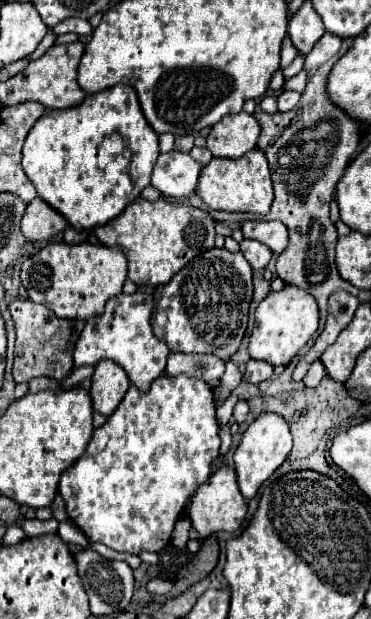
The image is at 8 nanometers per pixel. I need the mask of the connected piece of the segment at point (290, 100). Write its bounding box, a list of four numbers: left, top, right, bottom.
[278,92,300,112]

